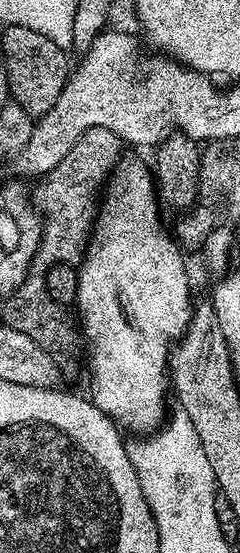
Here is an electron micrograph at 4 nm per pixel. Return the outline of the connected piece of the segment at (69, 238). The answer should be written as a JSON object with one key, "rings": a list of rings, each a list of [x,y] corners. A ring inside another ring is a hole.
{"rings":[[[104,126],[89,128],[82,133],[76,146],[72,146],[72,150],[68,150],[68,154],[60,158],[58,165],[35,183],[38,185],[34,192],[32,188],[32,203],[44,219],[42,240],[38,244],[33,262],[30,263],[33,279],[38,279],[38,282],[45,281],[46,270],[51,265],[74,264],[70,256],[83,255],[86,245],[92,239],[100,193],[109,181],[110,173],[120,163],[122,148],[124,149],[124,141],[112,134],[112,130],[104,130]]]}

